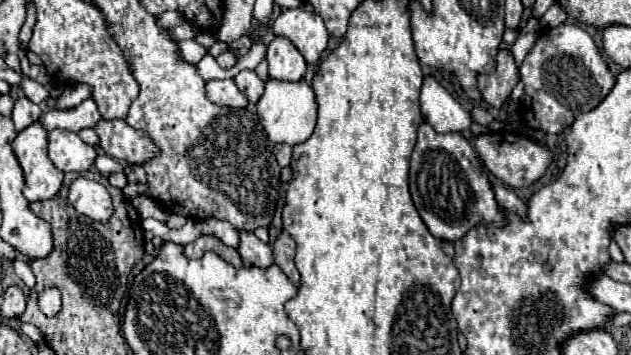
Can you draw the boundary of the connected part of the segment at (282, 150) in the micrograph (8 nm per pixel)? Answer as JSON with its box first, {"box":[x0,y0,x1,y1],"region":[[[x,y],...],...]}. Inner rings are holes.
{"box":[273,143,291,167],"region":[[[279,143],[279,145],[275,145],[273,155],[275,155],[275,159],[277,159],[279,167],[287,167],[287,165],[289,165],[289,161],[291,161],[291,147],[289,147],[289,145],[285,145],[285,143]]]}

